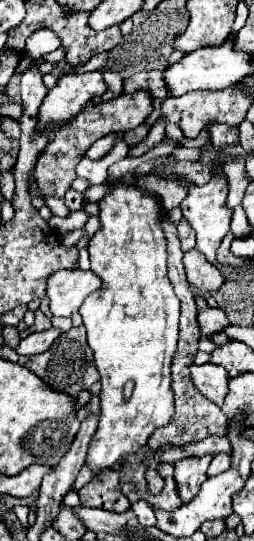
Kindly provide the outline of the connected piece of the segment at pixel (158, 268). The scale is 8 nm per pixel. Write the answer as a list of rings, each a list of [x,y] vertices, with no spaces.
[[[118,181],[114,183],[114,191],[100,201],[102,229],[94,233],[88,245],[92,271],[102,279],[102,289],[86,297],[80,307],[84,327],[88,329],[88,345],[94,351],[94,365],[102,381],[100,425],[90,441],[86,455],[86,465],[92,469],[92,475],[100,475],[104,469],[120,467],[126,457],[138,453],[148,443],[150,435],[158,427],[168,425],[174,415],[170,367],[178,341],[180,301],[166,275],[166,237],[158,225],[158,217],[162,217],[162,205],[158,197],[142,191],[136,185],[122,185]]]

